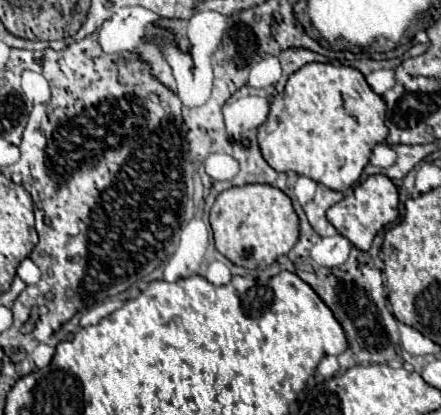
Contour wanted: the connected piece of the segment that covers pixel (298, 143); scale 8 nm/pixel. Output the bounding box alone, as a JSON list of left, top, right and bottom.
[258,63,388,193]

